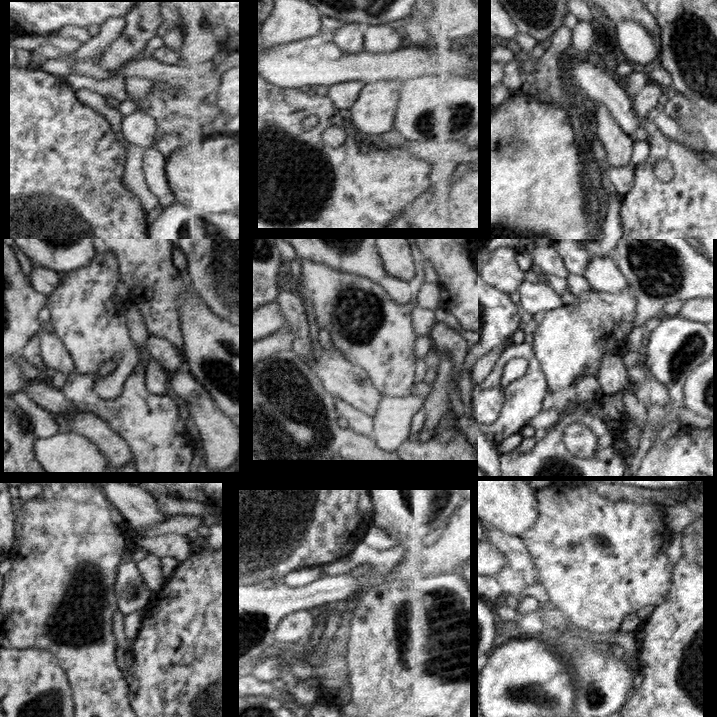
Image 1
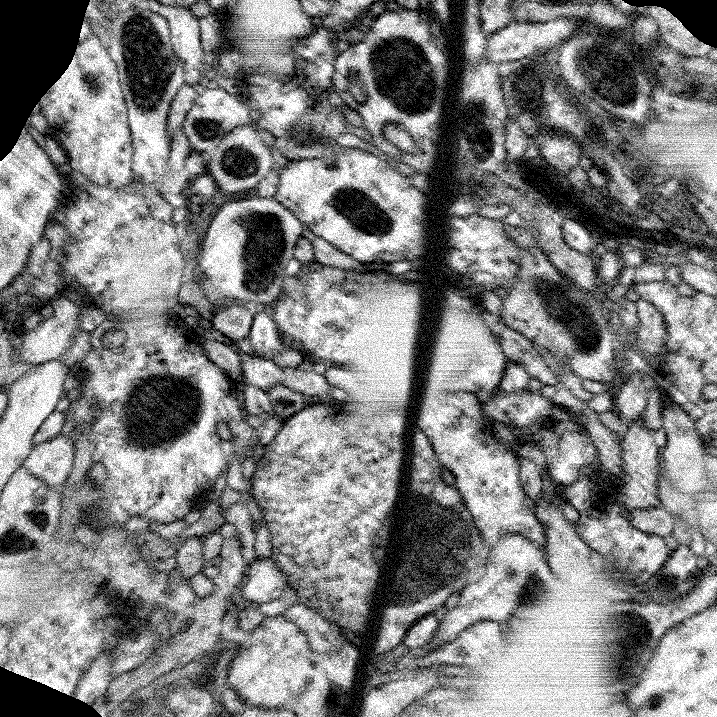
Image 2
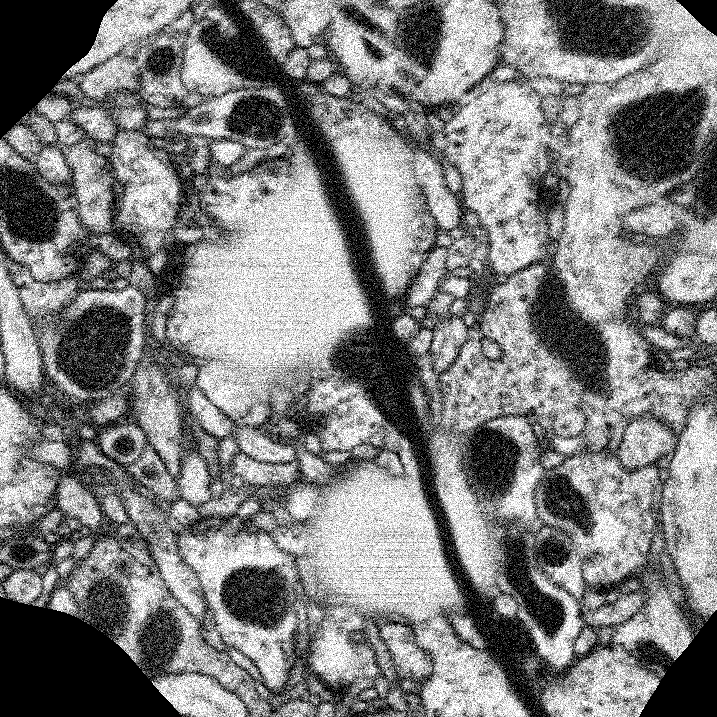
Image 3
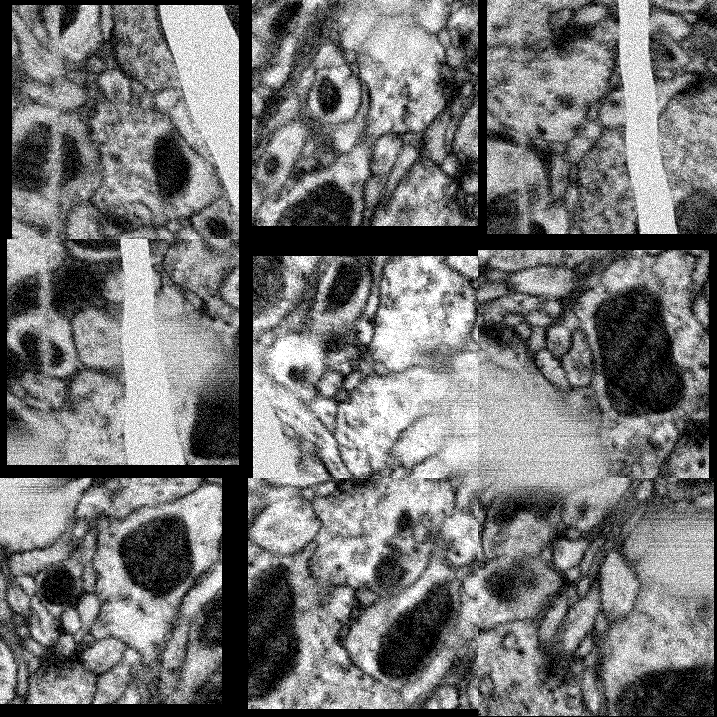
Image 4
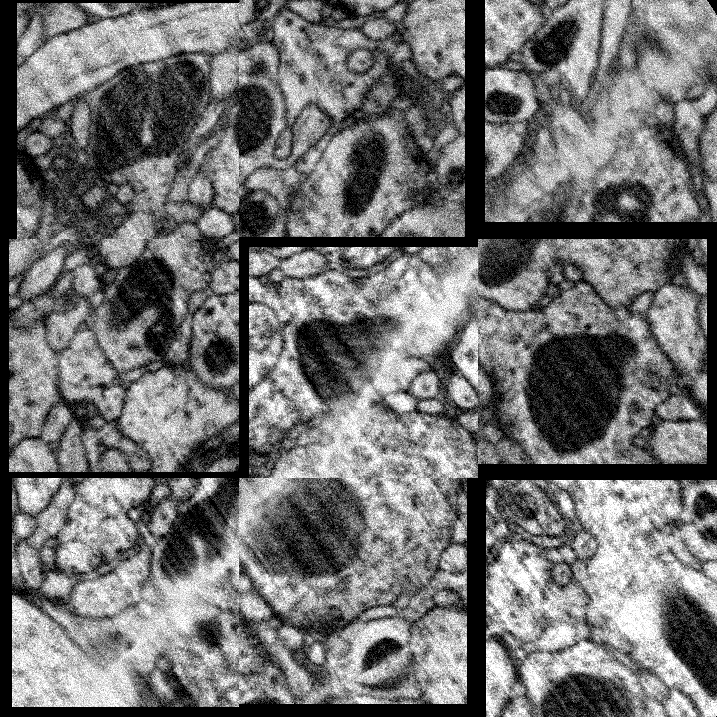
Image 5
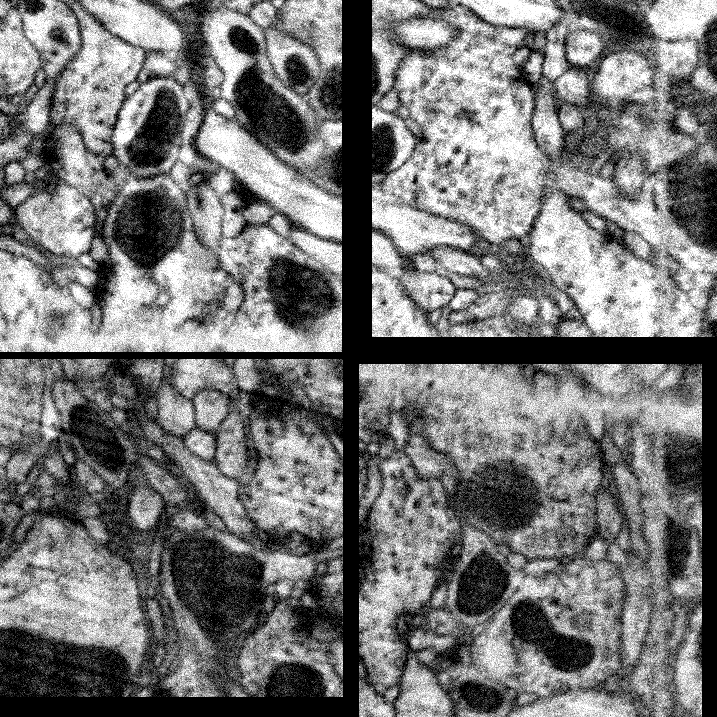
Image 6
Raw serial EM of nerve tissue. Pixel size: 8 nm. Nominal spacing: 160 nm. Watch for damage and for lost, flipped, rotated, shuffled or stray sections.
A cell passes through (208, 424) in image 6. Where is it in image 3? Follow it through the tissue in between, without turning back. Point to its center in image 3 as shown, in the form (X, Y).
(260, 446)

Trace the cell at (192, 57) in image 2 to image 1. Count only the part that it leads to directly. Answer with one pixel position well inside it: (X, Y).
(605, 277)

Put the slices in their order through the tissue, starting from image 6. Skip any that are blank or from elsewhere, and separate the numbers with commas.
6, 3, 4, 5, 1, 2

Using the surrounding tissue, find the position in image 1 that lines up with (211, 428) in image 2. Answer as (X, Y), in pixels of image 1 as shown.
(22, 9)

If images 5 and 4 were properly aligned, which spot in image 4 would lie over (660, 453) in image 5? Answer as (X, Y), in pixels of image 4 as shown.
(104, 369)

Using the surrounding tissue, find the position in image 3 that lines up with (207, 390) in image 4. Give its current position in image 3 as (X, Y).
(594, 312)

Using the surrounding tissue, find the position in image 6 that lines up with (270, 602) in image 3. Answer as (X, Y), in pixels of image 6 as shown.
(59, 311)

